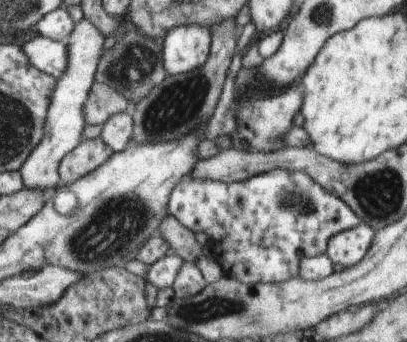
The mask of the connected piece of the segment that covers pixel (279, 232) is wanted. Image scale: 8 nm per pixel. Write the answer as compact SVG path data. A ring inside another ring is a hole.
M279 168L231 184L193 178L191 175L182 177L171 192L169 210L171 216L193 233L202 231L208 235L211 256L223 268L226 277L253 285L259 282L276 284L299 278L303 258L325 254L331 237L363 223L342 198L323 189L307 173Z

